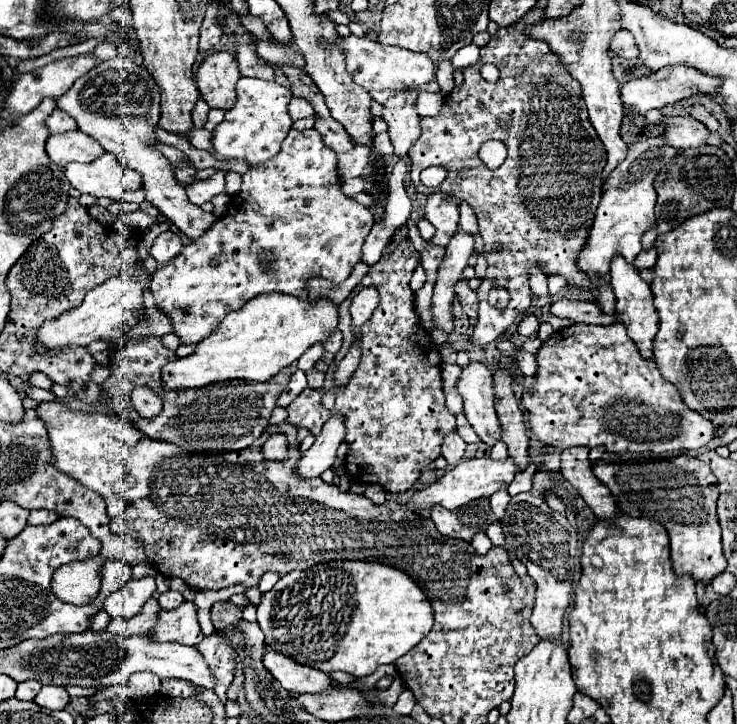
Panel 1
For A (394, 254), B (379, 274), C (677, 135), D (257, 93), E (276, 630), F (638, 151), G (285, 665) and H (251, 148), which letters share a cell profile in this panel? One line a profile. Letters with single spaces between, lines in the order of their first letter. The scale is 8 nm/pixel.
A B
C
D H
E
F
G

